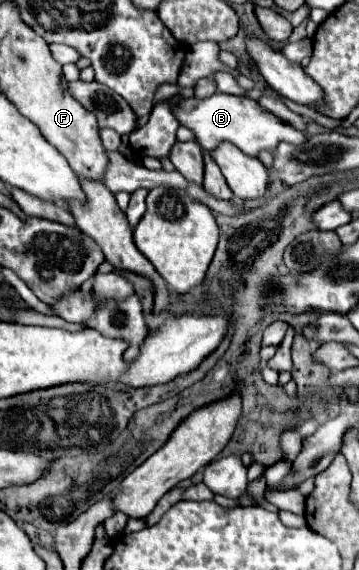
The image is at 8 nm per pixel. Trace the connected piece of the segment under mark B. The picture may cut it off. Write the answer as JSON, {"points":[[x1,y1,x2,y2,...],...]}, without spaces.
{"points":[[219,91,207,99,187,97,187,99,177,101,173,105,173,115,177,117,177,121,183,127,193,131,195,141,199,143,199,147,203,151,213,149,213,145,217,145,217,141,229,141,229,143,237,145,243,153,257,157,259,151,263,151,263,149,273,151,275,145,279,145,281,141,291,143,291,145,303,145,307,141,307,135,295,131,291,125,277,119,273,113,263,109,257,101,247,99,247,97,223,95]]}

